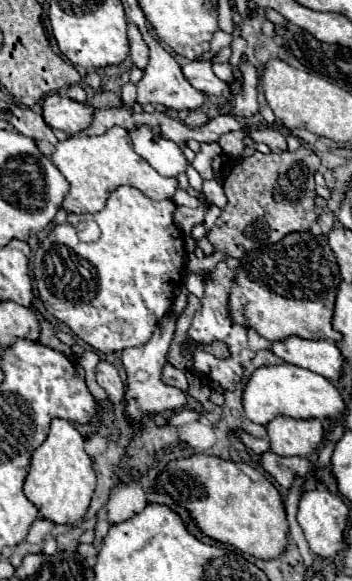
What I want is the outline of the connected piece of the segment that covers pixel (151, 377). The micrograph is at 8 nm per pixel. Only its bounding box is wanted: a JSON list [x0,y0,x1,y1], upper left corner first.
[122,311,186,425]

